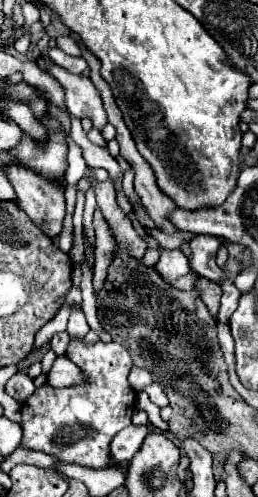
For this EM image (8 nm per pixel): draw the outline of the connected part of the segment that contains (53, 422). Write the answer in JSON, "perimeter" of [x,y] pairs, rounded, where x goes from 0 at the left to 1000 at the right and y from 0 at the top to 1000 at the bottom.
{"perimeter":[[[271,682],[264,718],[326,746],[333,771],[248,779],[248,783],[209,783],[209,779],[155,779],[140,783],[93,811],[85,811],[85,863],[93,863],[93,891],[132,903],[132,907],[171,907],[194,915],[217,915],[248,932],[295,932],[326,940],[364,940],[364,944],[411,944],[426,940],[426,887],[434,879],[504,855],[512,827],[527,819],[527,791],[496,775],[496,746],[512,738],[512,722],[496,702],[473,690],[357,690],[333,694],[326,682]]]}

